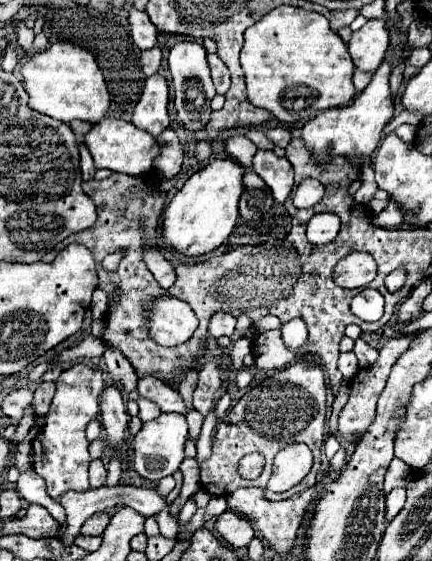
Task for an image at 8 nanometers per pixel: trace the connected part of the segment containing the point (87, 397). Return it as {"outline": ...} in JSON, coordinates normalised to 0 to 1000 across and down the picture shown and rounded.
{"outline":[[[181,647],[148,661],[134,679],[134,693],[116,722],[116,736],[106,743],[102,761],[74,786],[79,797],[79,822],[74,836],[106,857],[111,882],[134,893],[139,882],[153,875],[199,875],[208,872],[204,861],[204,829],[213,822],[204,807],[204,783],[199,783],[199,758],[227,743],[227,711],[245,690],[241,668],[222,658],[199,654],[194,647]]]}

